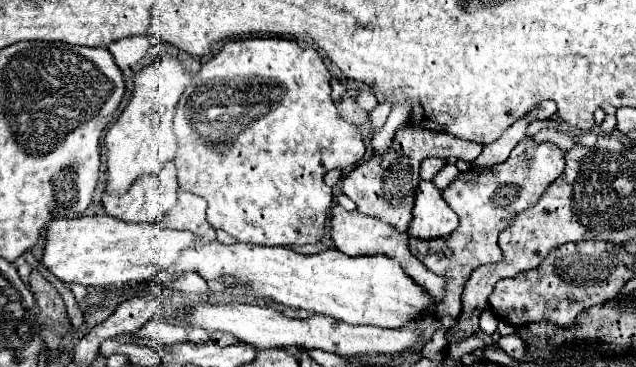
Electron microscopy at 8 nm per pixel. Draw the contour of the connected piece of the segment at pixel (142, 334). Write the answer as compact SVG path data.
M152 318L140 332L134 334L136 338L156 338L164 344L178 344L178 342L186 342L186 330L166 324L162 320Z

